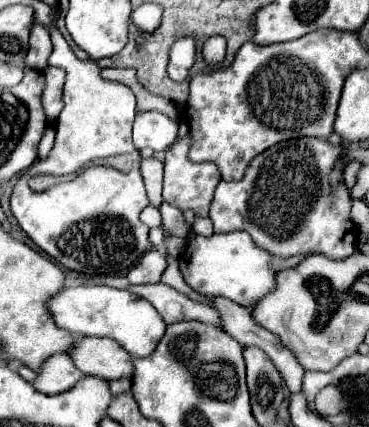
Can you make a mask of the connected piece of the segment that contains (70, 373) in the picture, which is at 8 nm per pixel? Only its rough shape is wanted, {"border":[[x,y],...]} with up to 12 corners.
{"border":[[67,354],[43,362],[33,386],[61,394],[83,374]]}

